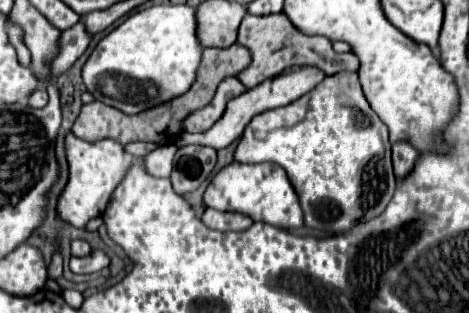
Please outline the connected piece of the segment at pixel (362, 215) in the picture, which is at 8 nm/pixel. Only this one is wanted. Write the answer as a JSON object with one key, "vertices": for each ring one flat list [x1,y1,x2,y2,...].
{"vertices":[[336,73,336,75,328,75,324,77,322,83,318,83,310,93,302,95,300,99,292,101,290,105,286,107,276,107,276,109,270,109,270,111,264,111,260,115,256,115,248,127,244,129,242,133,242,139,238,141,238,147,234,151,234,159,238,163,264,163,264,161,272,161,272,163,278,163,286,173,288,173,288,179,300,199,300,207,304,211,304,225,312,227,312,229,322,229,322,231,332,231,332,233,344,233,344,231,350,231,356,223,360,221,370,221,378,215,384,213,386,205,390,203,392,195,394,195,394,187,396,187,396,179,394,179,394,173,392,173,392,161,390,161,390,143,388,143,388,129,386,125,380,121,380,117,370,109,366,97,362,95,362,87,358,83,358,73]]}

